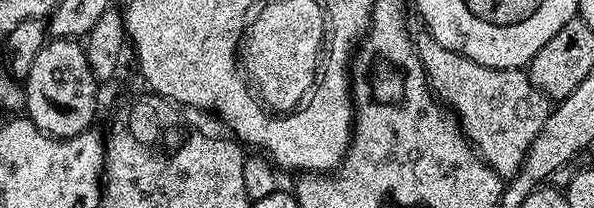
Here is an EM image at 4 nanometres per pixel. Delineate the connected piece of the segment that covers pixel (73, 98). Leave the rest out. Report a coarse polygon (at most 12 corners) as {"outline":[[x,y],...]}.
{"outline":[[53,38],[23,79],[52,138],[90,129],[99,83],[84,45]]}

